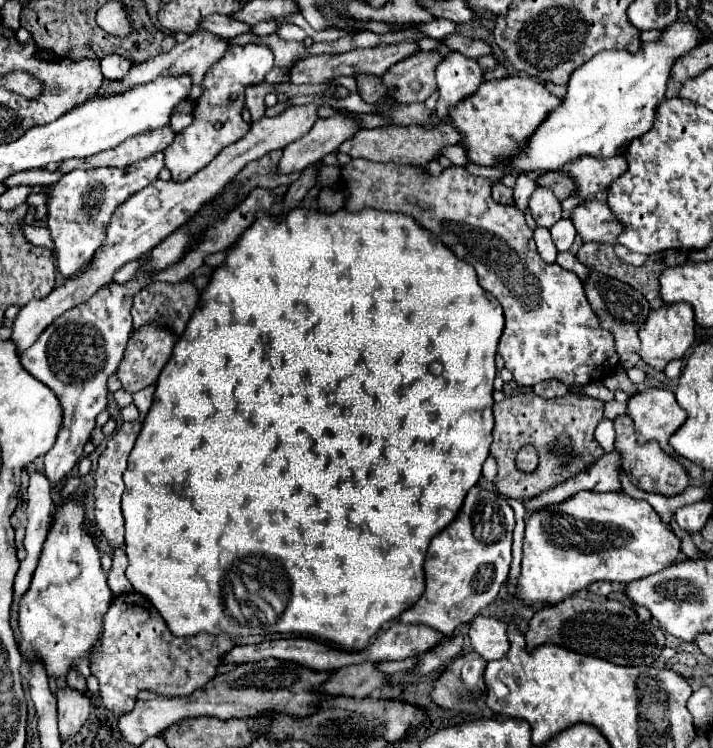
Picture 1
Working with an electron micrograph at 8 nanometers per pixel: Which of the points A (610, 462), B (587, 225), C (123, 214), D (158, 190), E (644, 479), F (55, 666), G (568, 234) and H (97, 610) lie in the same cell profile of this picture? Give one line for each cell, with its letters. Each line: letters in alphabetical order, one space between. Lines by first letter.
A
B
C D
E
F H
G

